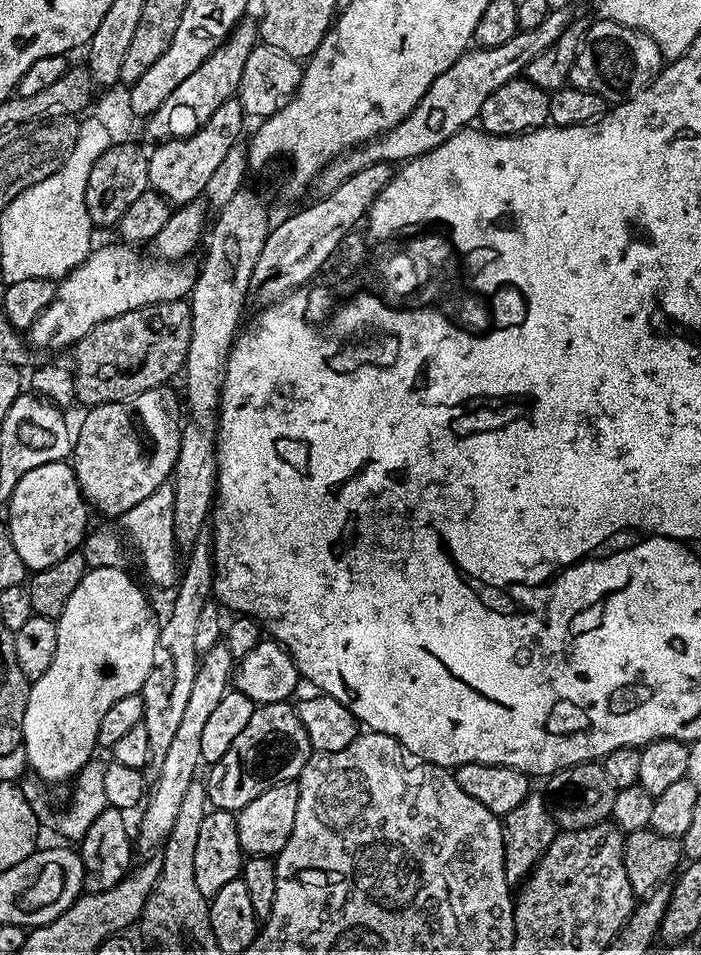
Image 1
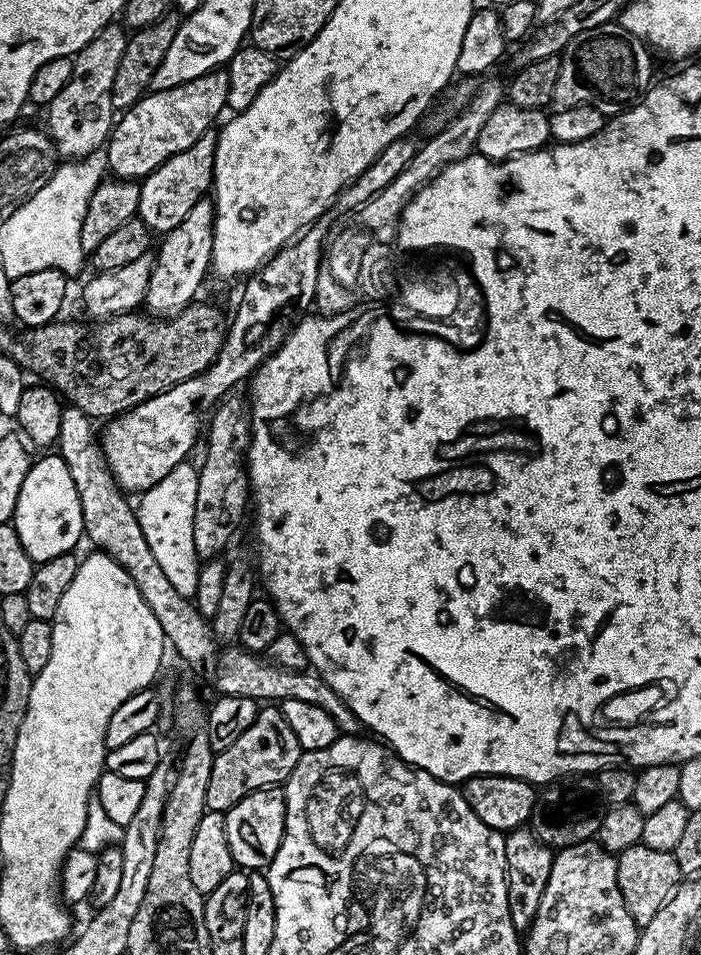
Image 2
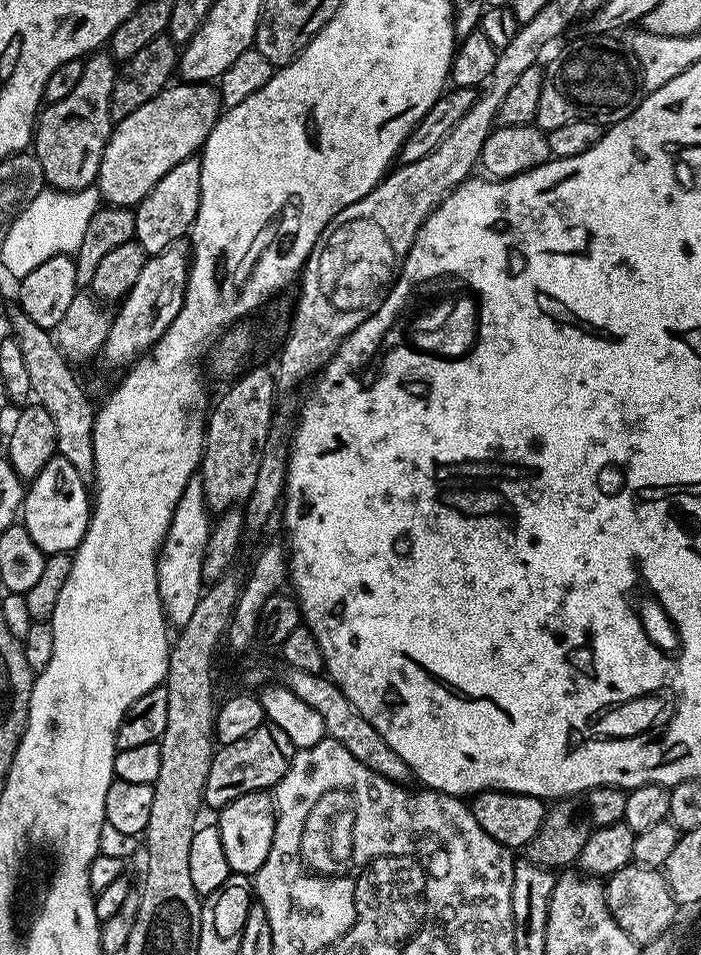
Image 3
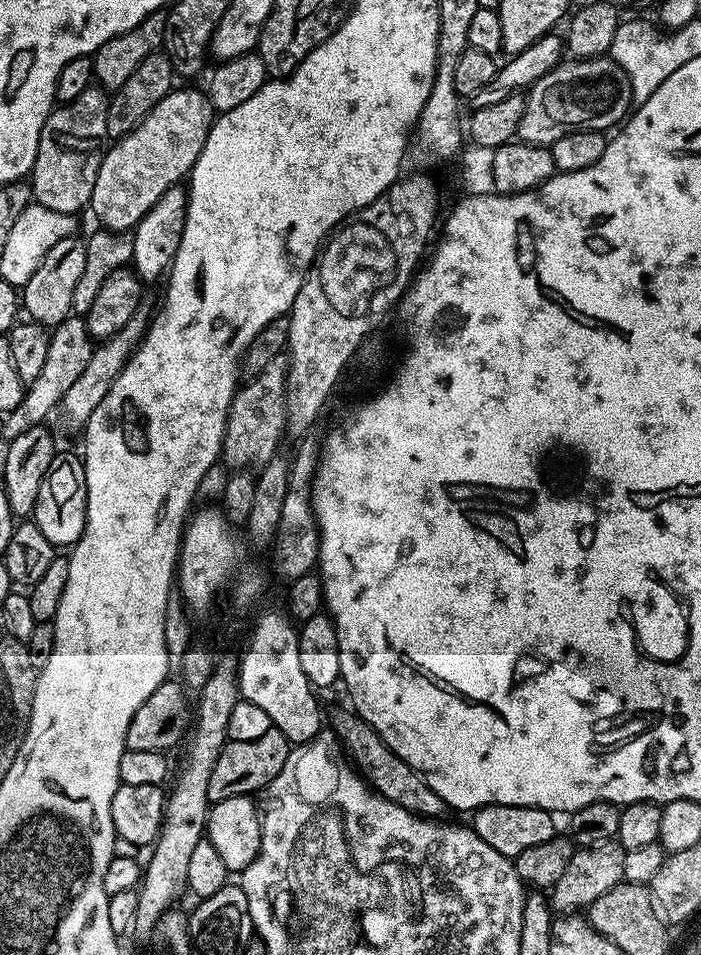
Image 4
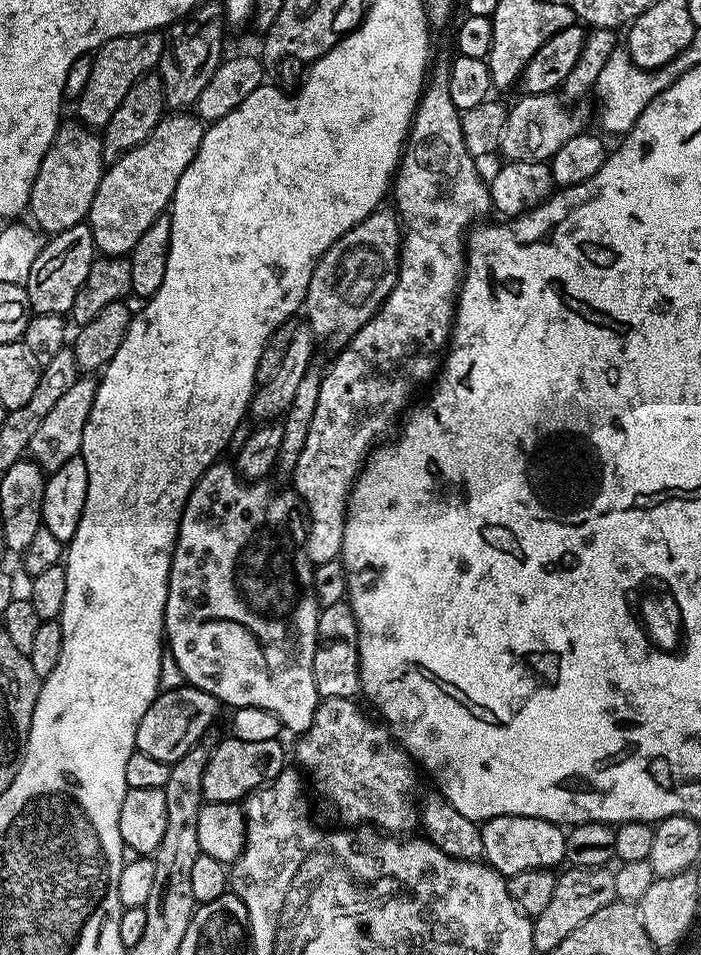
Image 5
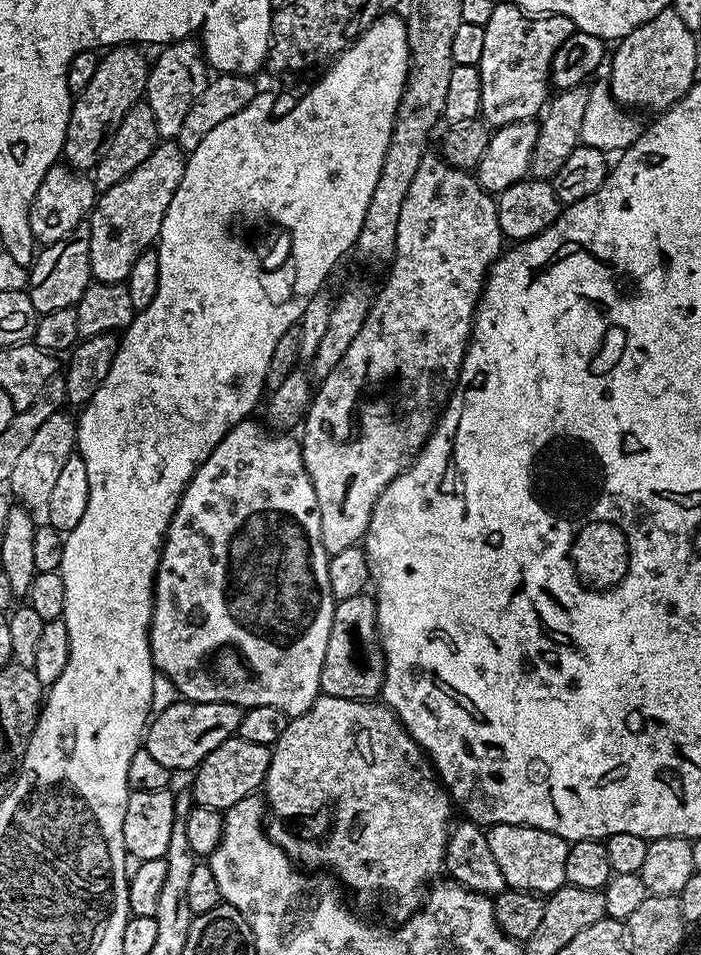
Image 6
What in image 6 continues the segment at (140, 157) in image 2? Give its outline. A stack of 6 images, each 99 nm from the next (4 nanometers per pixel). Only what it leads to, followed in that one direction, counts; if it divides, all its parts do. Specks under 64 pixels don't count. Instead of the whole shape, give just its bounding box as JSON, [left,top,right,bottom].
[90,142,186,284]

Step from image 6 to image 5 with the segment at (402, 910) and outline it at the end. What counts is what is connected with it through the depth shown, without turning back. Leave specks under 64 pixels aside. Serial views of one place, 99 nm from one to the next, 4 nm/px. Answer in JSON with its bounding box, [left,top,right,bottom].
[296,698,418,834]

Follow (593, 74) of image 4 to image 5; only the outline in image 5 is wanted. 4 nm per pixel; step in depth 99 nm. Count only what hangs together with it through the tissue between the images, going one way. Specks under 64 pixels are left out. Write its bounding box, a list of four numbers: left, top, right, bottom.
[499,92,585,162]

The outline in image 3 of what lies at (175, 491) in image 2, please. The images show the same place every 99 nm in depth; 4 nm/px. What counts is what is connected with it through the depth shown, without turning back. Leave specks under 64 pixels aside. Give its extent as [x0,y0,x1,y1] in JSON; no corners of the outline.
[163,475,214,630]

